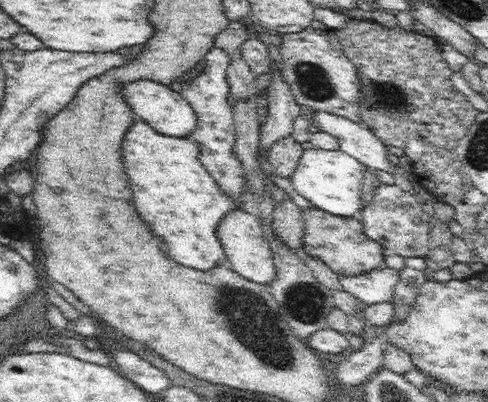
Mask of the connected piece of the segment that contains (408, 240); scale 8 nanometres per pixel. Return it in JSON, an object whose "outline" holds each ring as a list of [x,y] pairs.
{"outline":[[[381,183],[374,198],[362,208],[364,232],[368,238],[379,242],[386,253],[426,258],[433,245],[430,240],[430,217],[424,212],[422,205],[423,201],[398,185]]]}

